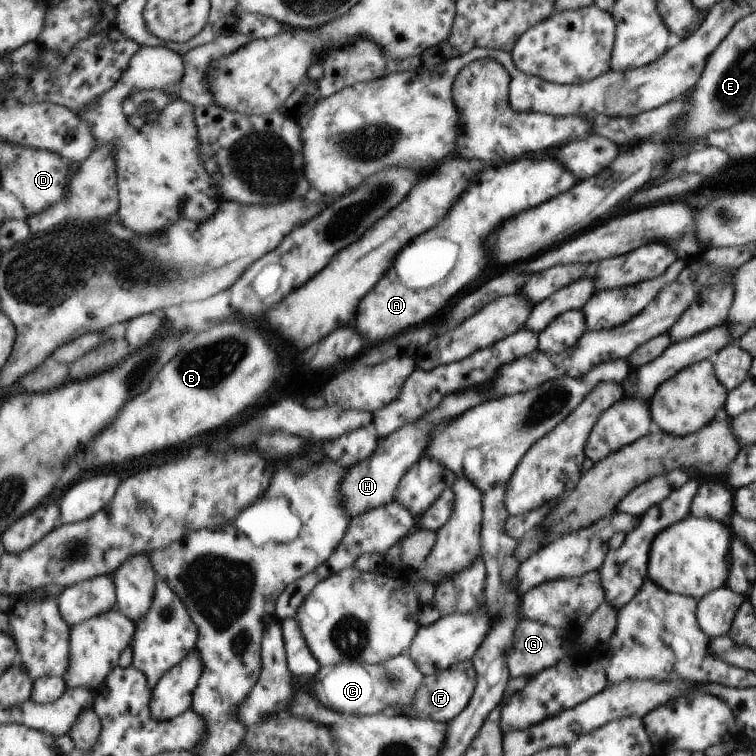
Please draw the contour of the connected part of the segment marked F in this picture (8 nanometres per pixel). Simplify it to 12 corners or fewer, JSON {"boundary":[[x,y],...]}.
{"boundary":[[471,660],[423,678],[409,718],[449,722],[475,688]]}

